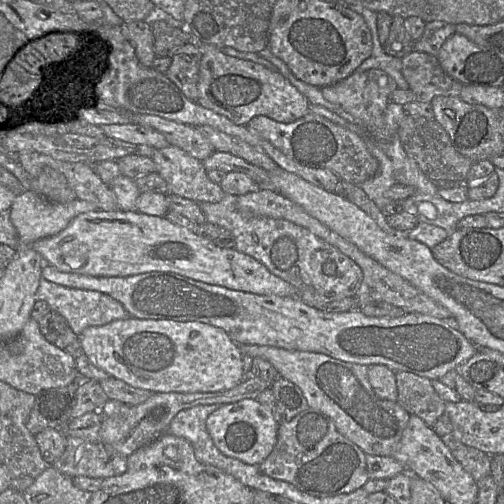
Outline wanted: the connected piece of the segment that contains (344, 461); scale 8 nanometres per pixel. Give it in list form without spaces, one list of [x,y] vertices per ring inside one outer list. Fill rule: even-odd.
[[[310,407],[290,421],[279,424],[276,444],[259,467],[267,476],[286,481],[300,491],[319,498],[353,492],[363,487],[369,480],[366,453],[355,443],[340,434],[334,422],[327,415]]]

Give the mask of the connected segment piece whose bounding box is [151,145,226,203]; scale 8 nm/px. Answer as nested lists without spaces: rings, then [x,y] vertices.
[[[176,146],[156,149],[152,155],[156,172],[167,182],[168,193],[196,202],[216,203],[225,192],[220,184],[213,182],[202,161]]]

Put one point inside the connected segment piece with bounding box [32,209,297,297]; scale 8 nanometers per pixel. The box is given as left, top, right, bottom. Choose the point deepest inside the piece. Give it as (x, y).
(118, 243)

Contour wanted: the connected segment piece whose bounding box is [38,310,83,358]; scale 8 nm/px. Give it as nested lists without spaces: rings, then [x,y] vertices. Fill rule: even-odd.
[[[50,311],[38,321],[42,335],[50,343],[76,358],[82,351],[79,336],[58,312]]]

